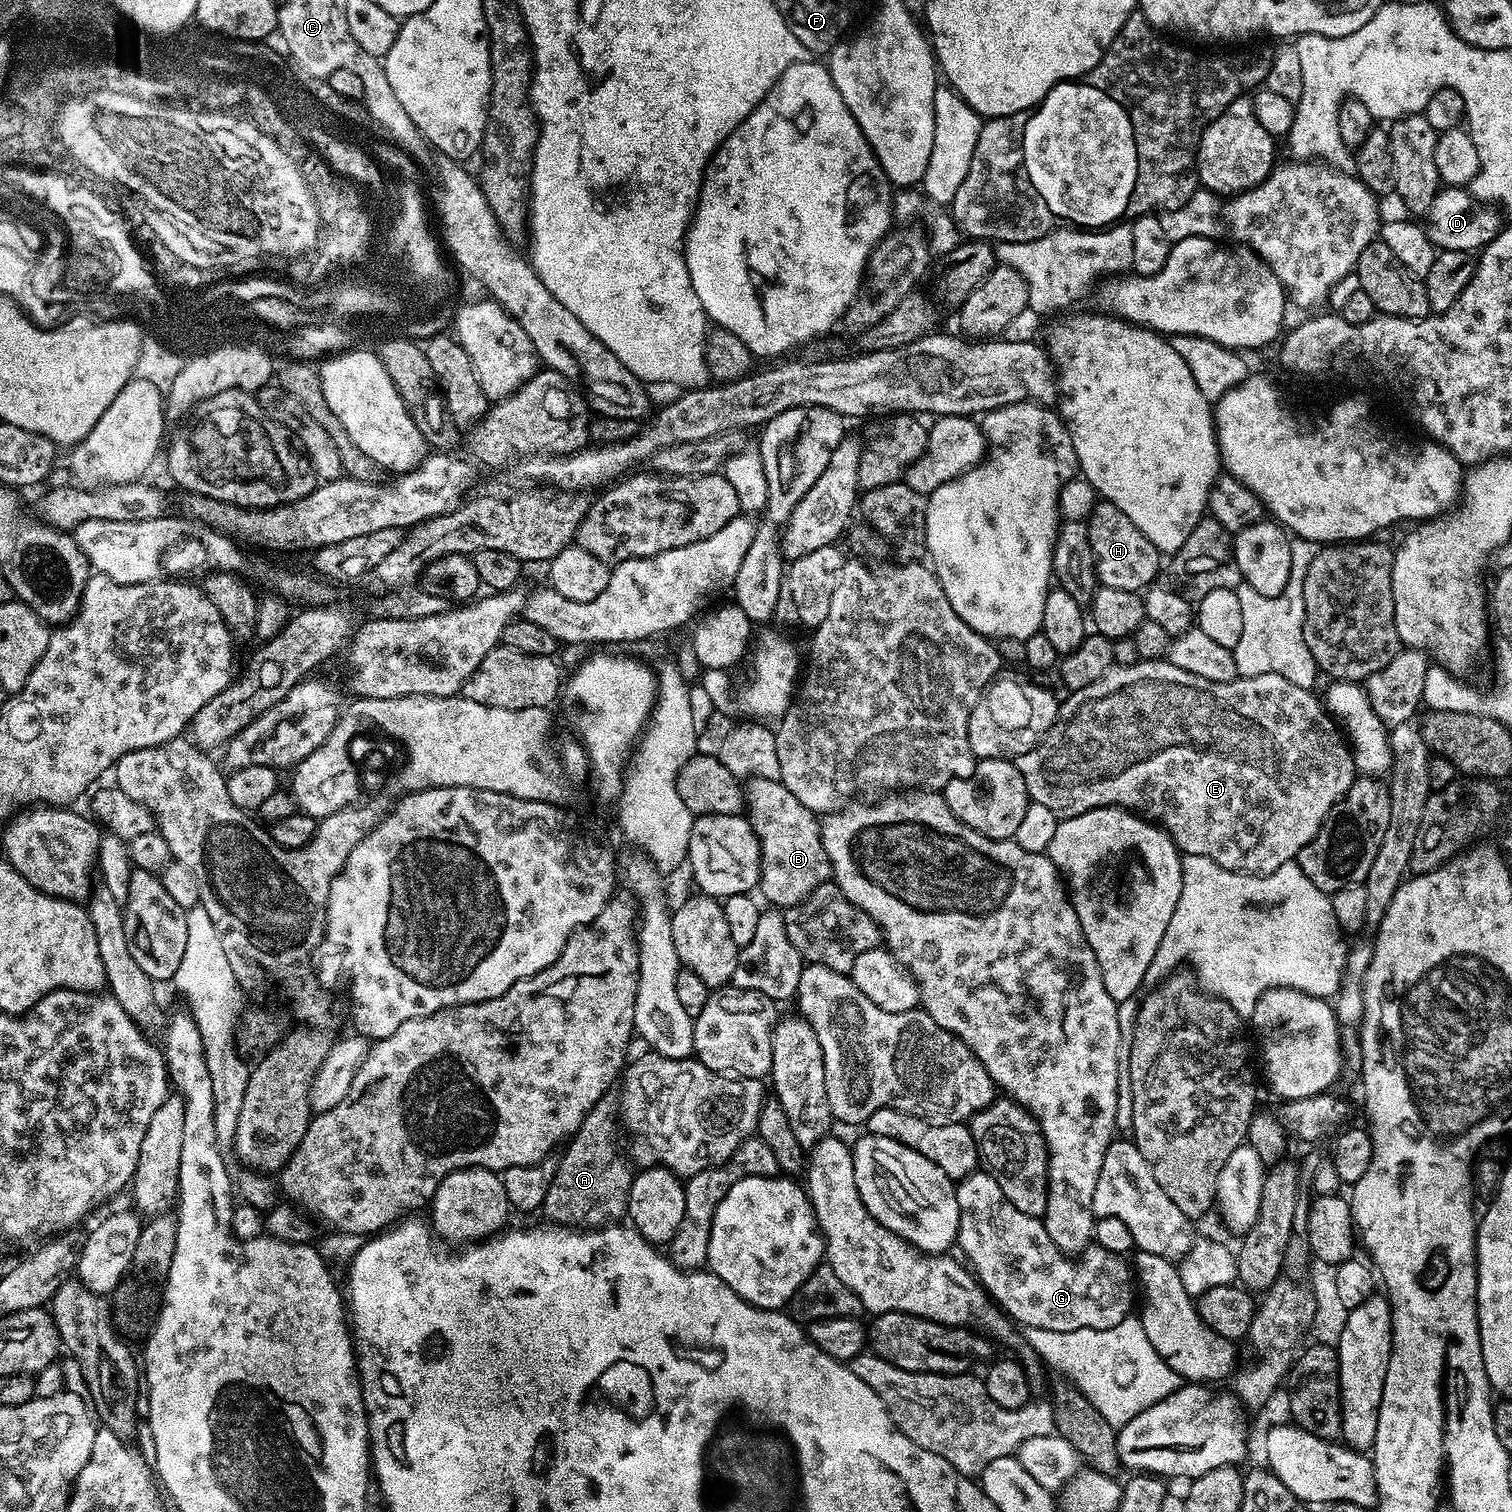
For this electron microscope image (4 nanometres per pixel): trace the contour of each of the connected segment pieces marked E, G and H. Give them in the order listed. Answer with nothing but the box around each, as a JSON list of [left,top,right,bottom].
[[1014,658,1358,876],[956,1170,1134,1330],[1086,499,1162,593]]

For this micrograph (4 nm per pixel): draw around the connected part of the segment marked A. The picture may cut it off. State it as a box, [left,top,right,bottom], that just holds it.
[543,1095,634,1230]

